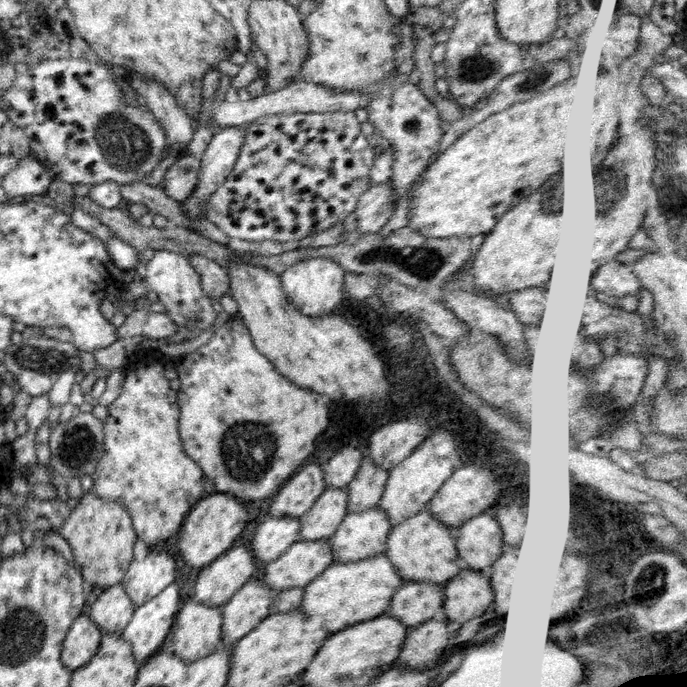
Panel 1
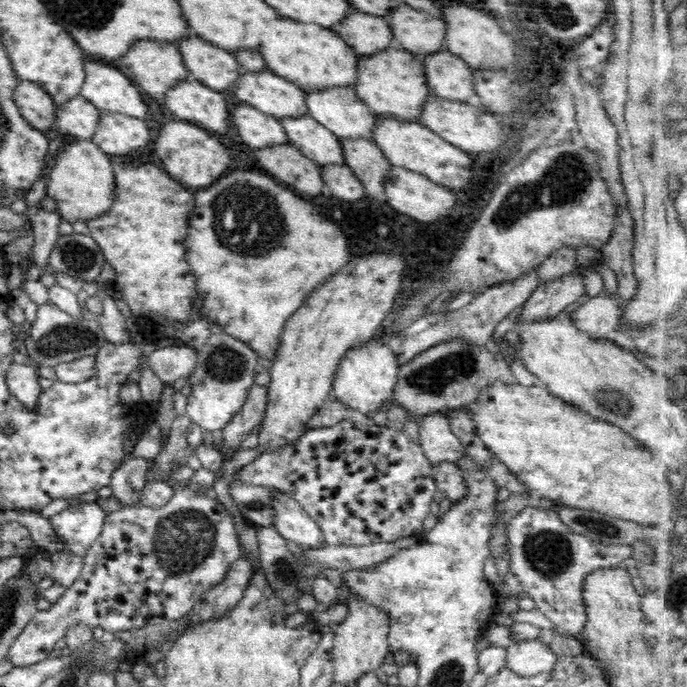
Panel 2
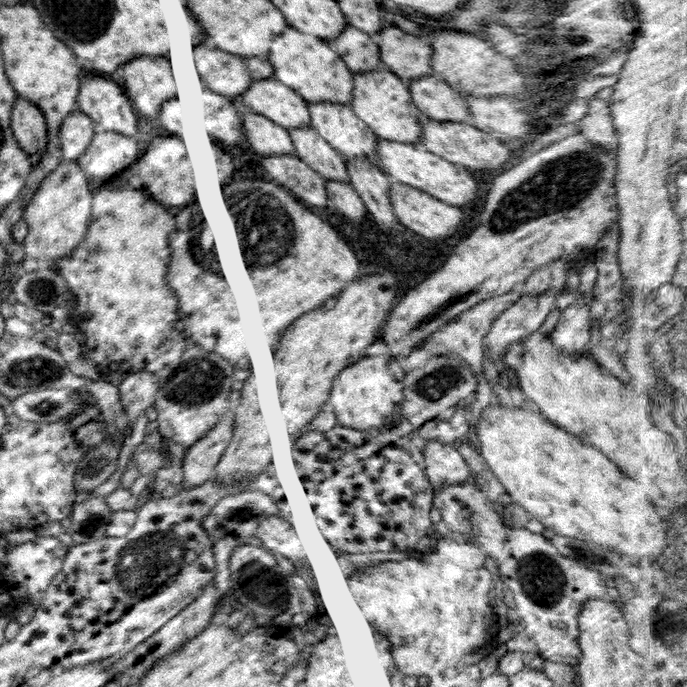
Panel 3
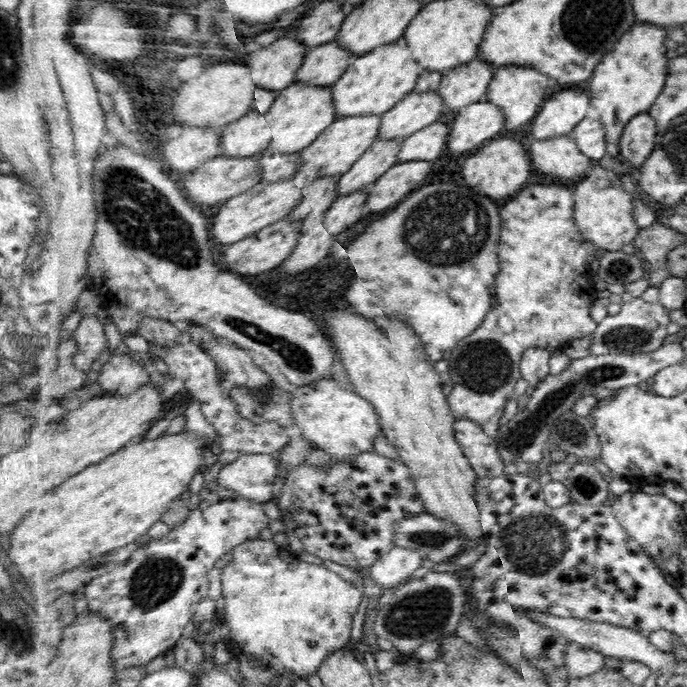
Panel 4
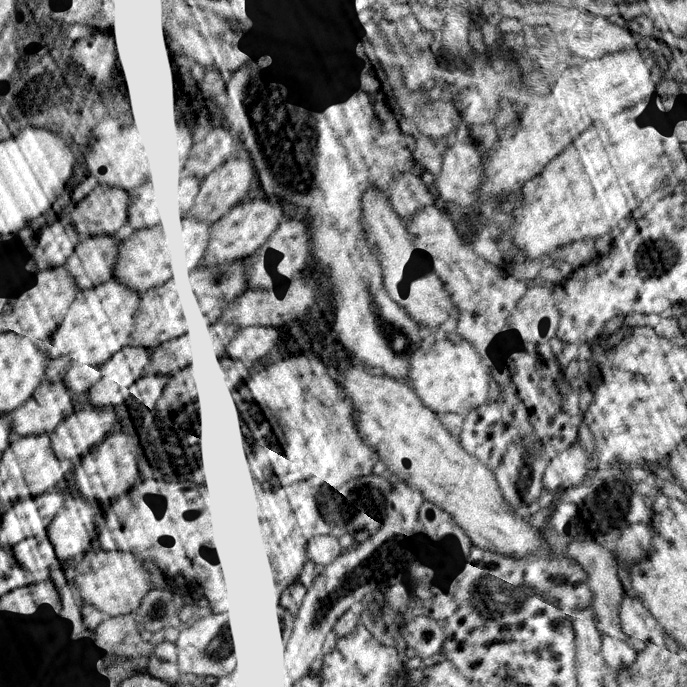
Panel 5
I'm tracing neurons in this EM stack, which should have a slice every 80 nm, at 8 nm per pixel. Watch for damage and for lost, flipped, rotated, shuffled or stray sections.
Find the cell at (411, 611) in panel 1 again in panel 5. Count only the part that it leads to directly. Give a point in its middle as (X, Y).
(92, 264)

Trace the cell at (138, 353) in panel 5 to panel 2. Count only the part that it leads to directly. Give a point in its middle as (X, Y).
(278, 99)

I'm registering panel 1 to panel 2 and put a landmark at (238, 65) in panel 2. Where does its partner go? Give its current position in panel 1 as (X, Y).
(278, 592)

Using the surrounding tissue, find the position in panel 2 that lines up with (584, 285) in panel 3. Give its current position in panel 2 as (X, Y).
(600, 285)

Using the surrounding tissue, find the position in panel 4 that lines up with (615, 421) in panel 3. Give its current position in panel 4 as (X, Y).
(64, 444)

